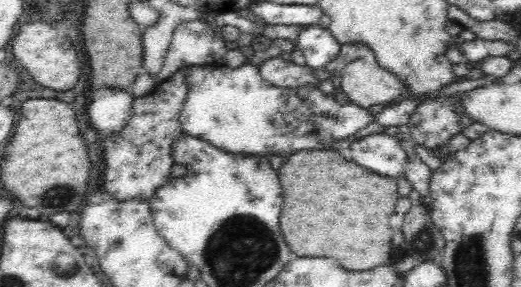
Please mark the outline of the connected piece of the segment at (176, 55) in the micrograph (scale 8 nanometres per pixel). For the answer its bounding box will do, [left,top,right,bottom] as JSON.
[156,17,228,82]

